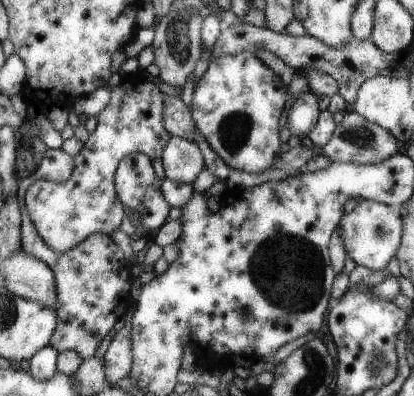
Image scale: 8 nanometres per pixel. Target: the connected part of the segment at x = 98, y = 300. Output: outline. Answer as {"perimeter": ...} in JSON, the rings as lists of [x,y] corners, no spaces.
{"perimeter":[[[47,148],[38,168],[17,182],[16,198],[19,207],[20,220],[20,246],[30,256],[36,256],[48,265],[53,272],[56,282],[58,316],[57,327],[54,328],[49,346],[58,351],[76,352],[83,360],[99,353],[98,344],[108,334],[112,324],[124,316],[128,307],[134,304],[130,296],[129,261],[123,256],[122,250],[108,236],[94,232],[78,246],[62,253],[53,252],[42,241],[36,226],[30,221],[25,210],[24,196],[28,186],[35,181],[51,181],[60,184],[71,174],[74,168],[74,158],[68,156],[60,148],[53,150]]]}

